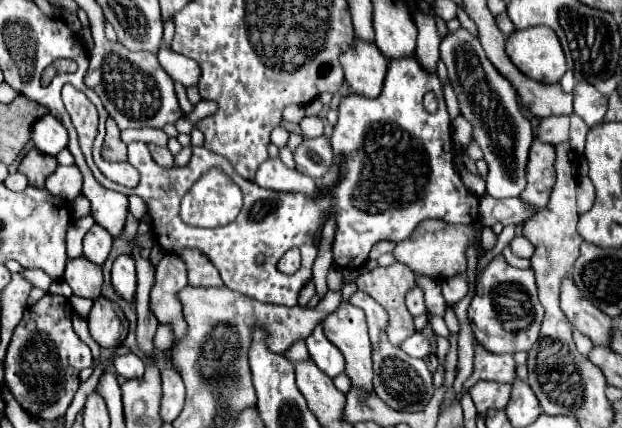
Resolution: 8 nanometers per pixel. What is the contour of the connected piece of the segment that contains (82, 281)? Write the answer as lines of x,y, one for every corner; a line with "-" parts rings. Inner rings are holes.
84,257
70,259
66,263
64,279
72,287
72,293
76,297
86,297
86,299
92,299
92,301
100,297
102,283
104,283
102,267
94,265
88,259
84,259

